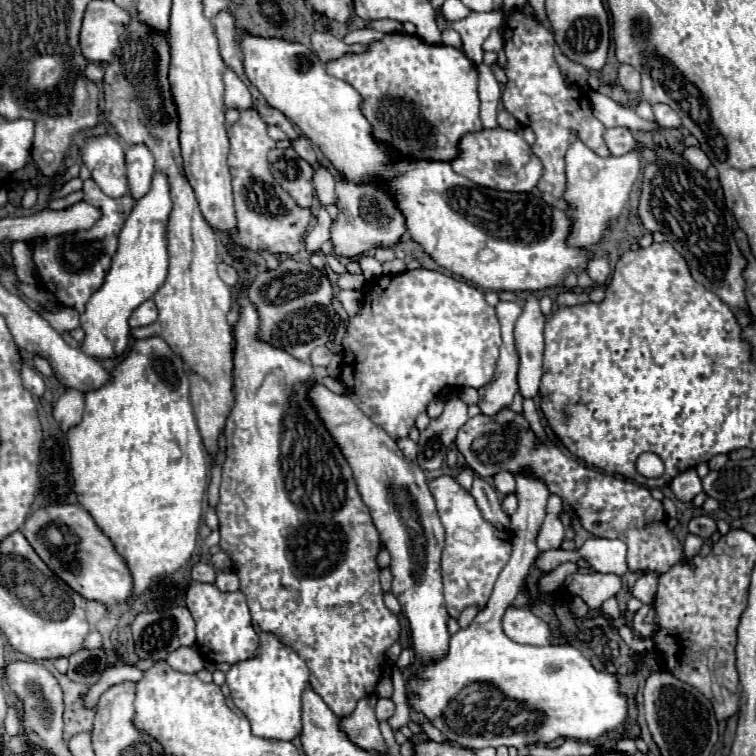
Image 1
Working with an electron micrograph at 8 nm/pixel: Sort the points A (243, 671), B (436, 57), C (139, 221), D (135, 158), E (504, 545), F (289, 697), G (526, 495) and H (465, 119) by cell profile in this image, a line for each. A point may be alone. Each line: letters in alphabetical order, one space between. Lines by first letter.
A F
B H
C
D
E
G

